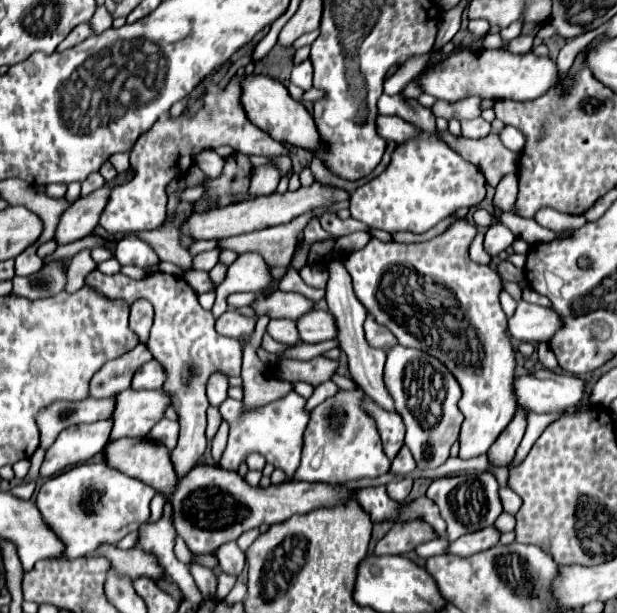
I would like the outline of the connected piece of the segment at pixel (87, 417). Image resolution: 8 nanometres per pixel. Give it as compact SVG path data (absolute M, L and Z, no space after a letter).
M84 399L84 401L56 401L50 407L42 409L36 417L42 435L42 449L48 449L60 431L78 423L94 423L98 419L110 419L114 411L114 399Z

